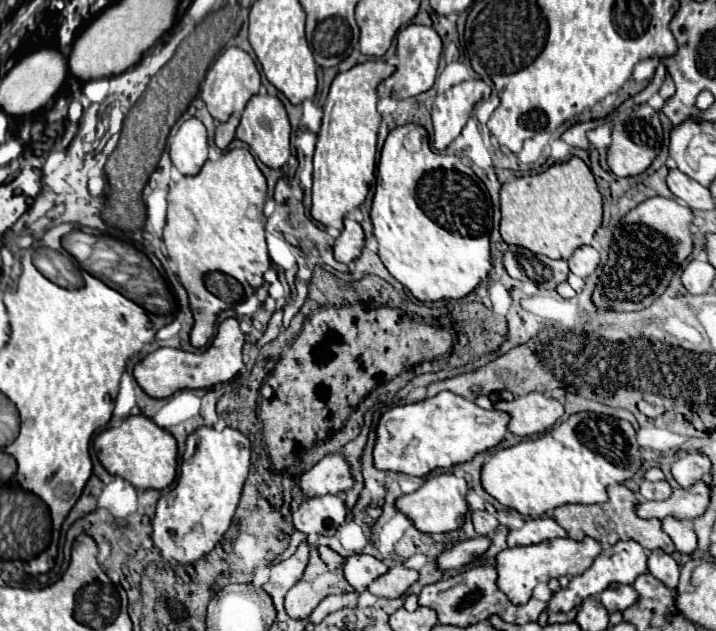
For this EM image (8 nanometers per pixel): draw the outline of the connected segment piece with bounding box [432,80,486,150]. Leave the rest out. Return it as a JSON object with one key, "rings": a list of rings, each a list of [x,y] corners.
{"rings":[[[468,80],[436,96],[432,106],[436,150],[444,150],[454,138],[460,136],[474,104],[484,96],[484,88],[486,84],[482,80]]]}

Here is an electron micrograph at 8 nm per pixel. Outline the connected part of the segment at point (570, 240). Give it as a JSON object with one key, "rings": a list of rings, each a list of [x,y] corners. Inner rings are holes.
{"rings":[[[572,156],[566,162],[556,162],[542,174],[532,174],[524,178],[516,178],[514,182],[508,182],[502,186],[500,192],[500,236],[506,244],[516,244],[522,248],[528,248],[534,254],[544,254],[548,258],[562,258],[568,260],[572,252],[584,244],[592,242],[594,232],[602,224],[602,196],[598,192],[596,180],[590,172],[590,168],[576,156]]]}

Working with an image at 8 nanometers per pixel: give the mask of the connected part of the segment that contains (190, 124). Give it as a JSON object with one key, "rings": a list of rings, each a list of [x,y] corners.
{"rings":[[[188,118],[168,144],[172,164],[186,176],[196,176],[208,160],[208,136],[200,120]]]}

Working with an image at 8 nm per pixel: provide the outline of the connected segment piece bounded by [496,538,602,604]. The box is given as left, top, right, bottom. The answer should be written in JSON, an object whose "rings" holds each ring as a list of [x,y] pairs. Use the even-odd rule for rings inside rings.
{"rings":[[[556,538],[556,540],[532,544],[532,546],[516,546],[516,548],[502,550],[496,556],[496,570],[498,570],[496,586],[508,596],[508,600],[512,604],[526,604],[532,596],[532,590],[540,582],[548,582],[548,580],[560,578],[560,576],[582,574],[594,562],[594,558],[600,554],[600,550],[602,550],[600,544],[592,538],[584,538],[580,542],[570,540],[570,538]]]}

